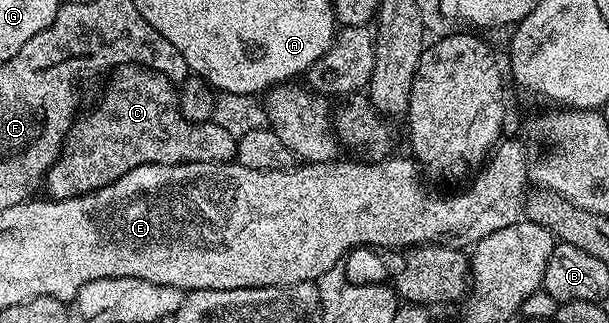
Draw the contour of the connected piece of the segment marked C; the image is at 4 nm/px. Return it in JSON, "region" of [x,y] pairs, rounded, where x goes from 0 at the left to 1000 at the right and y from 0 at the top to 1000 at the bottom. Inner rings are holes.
{"region":[[[210,201],[194,211],[181,245],[169,310],[110,409],[97,495],[79,523],[74,591],[82,613],[164,591],[240,505],[378,505],[386,492],[389,430],[353,378],[314,378],[300,359],[289,260],[264,226]]]}

